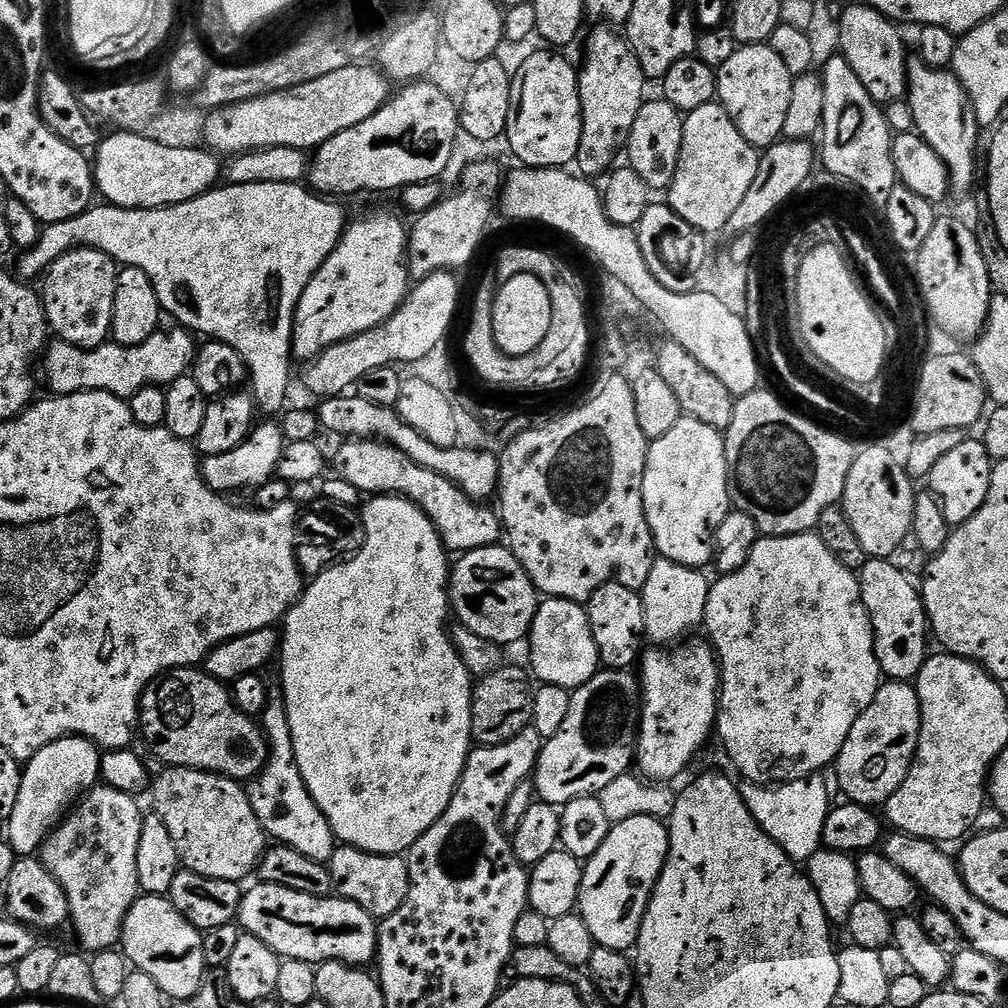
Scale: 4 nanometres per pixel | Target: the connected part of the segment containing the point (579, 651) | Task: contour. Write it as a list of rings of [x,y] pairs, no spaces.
[[[541,599],[536,607],[532,628],[528,631],[528,660],[532,663],[530,672],[541,685],[549,684],[559,688],[575,690],[581,688],[590,678],[601,671],[598,646],[590,630],[588,609],[574,600]]]

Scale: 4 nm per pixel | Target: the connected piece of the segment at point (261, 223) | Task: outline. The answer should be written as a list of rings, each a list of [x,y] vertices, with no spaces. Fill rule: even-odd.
[[[258,182],[257,184],[225,183],[223,186],[212,188],[211,191],[203,193],[192,201],[184,201],[181,204],[156,209],[126,209],[119,208],[119,206],[112,203],[100,202],[66,222],[47,225],[41,231],[39,240],[21,255],[24,257],[20,260],[21,273],[19,272],[19,275],[28,282],[32,282],[35,276],[37,278],[43,277],[55,260],[62,258],[75,248],[97,248],[99,252],[105,252],[111,260],[116,261],[117,265],[142,270],[142,274],[146,274],[146,278],[150,278],[150,282],[158,294],[158,302],[161,309],[167,315],[169,312],[180,323],[177,325],[183,326],[188,330],[197,328],[202,335],[208,336],[204,338],[211,338],[213,341],[221,344],[234,346],[234,350],[238,350],[238,354],[242,354],[242,362],[248,367],[250,395],[258,409],[259,415],[264,418],[276,418],[285,411],[286,405],[289,403],[289,401],[287,402],[288,387],[292,384],[292,364],[294,365],[292,323],[296,317],[296,307],[306,290],[306,286],[310,286],[314,274],[318,274],[322,262],[326,262],[326,258],[330,258],[333,250],[340,245],[340,239],[344,236],[344,230],[350,223],[349,217],[344,217],[343,210],[336,205],[339,203],[333,202],[331,199],[325,198],[323,195],[317,194],[307,187],[304,189],[304,187],[303,183],[287,184],[286,182]]]

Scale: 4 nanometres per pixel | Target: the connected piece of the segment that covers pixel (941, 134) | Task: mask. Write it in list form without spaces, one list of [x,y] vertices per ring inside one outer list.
[[[919,58],[908,62],[908,91],[906,99],[914,110],[915,131],[938,154],[948,171],[948,182],[953,193],[967,197],[973,191],[976,179],[976,139],[982,129],[976,123],[972,103],[968,100],[962,82],[951,71],[928,66]]]

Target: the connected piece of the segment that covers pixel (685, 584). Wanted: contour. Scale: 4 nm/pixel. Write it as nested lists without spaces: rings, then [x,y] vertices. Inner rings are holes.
[[[663,558],[653,560],[650,566],[650,578],[646,578],[640,592],[646,618],[644,635],[653,645],[675,645],[692,634],[687,632],[699,629],[703,625],[710,587],[710,580],[704,575],[705,573],[699,568],[687,568],[678,562],[670,562]]]

